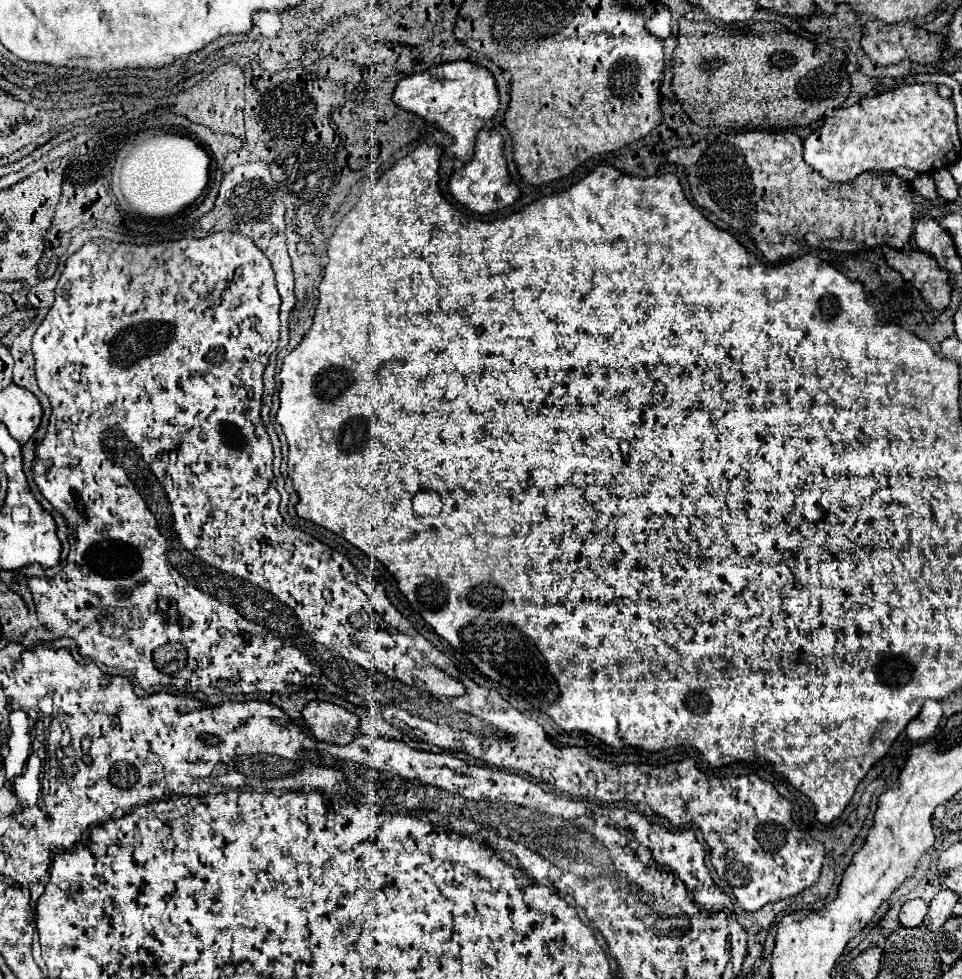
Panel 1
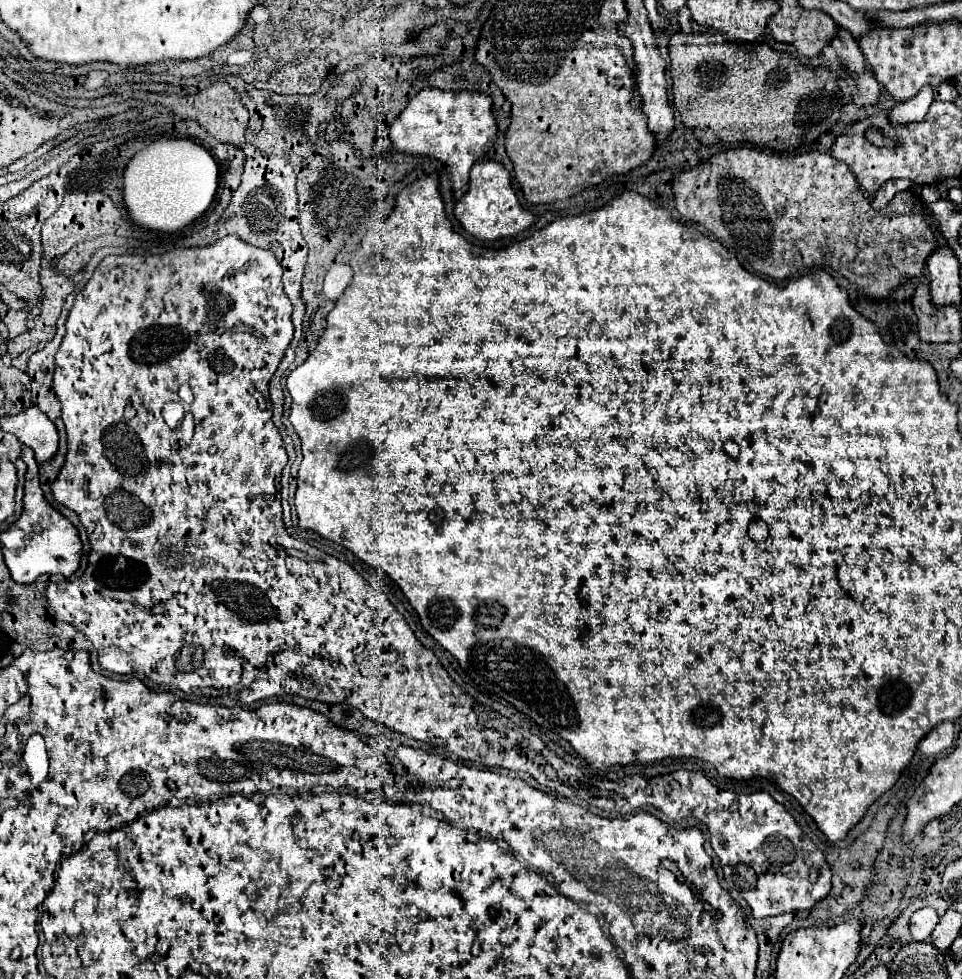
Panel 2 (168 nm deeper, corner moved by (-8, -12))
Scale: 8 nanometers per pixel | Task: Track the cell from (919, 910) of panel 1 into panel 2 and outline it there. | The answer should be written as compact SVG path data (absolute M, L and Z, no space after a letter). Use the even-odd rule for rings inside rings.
M921 908L917 912L913 912L911 916L911 936L913 940L929 940L931 932L935 930L937 926L937 912L933 908Z

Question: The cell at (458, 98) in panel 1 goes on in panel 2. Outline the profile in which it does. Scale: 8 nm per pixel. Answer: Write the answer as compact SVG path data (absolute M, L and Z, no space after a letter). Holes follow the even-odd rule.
M423 88L417 96L413 96L407 108L397 116L397 120L389 128L389 138L393 146L401 152L415 156L433 156L445 162L451 170L451 186L453 190L467 190L469 186L469 170L471 166L489 152L489 148L497 140L497 118L493 114L493 100L485 92L451 92L439 88Z

